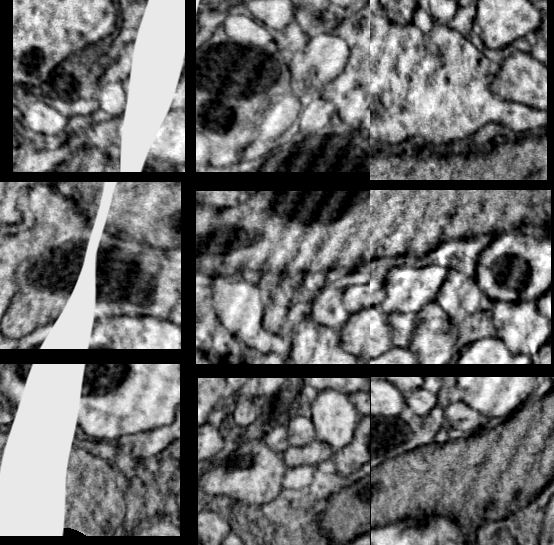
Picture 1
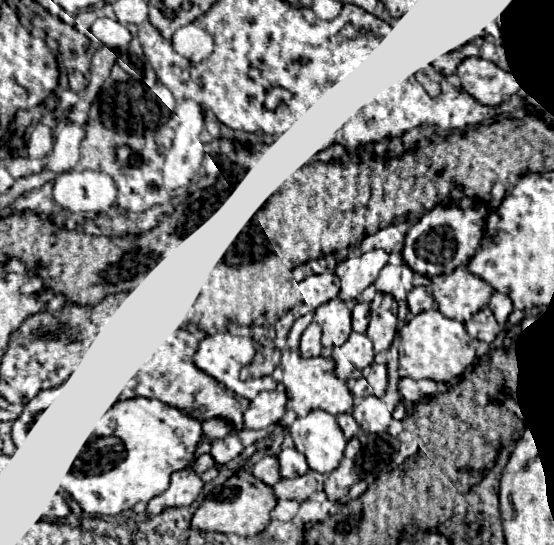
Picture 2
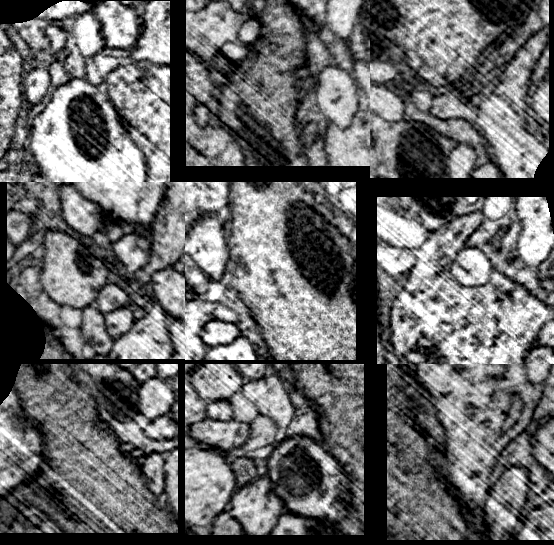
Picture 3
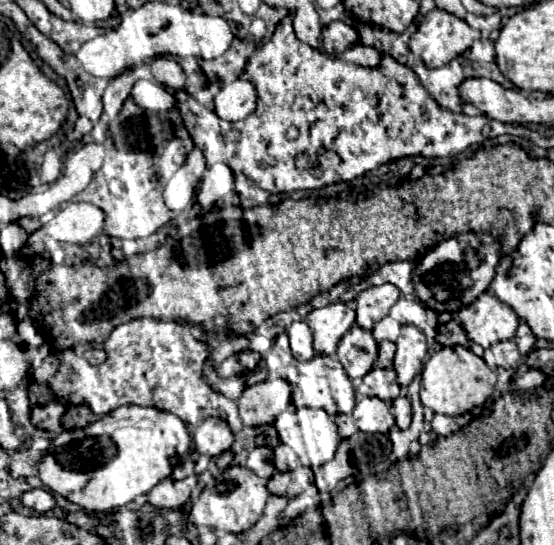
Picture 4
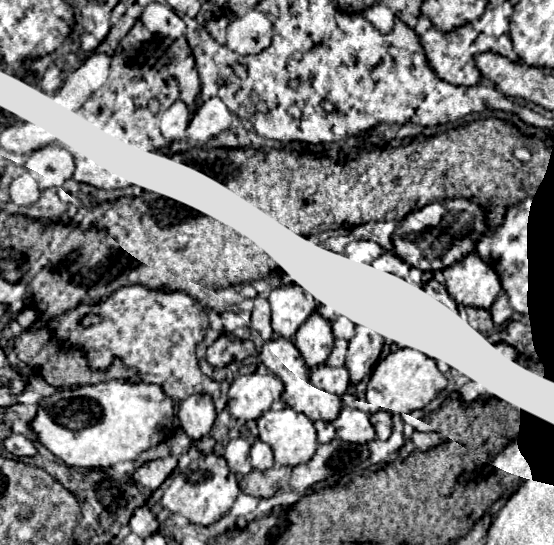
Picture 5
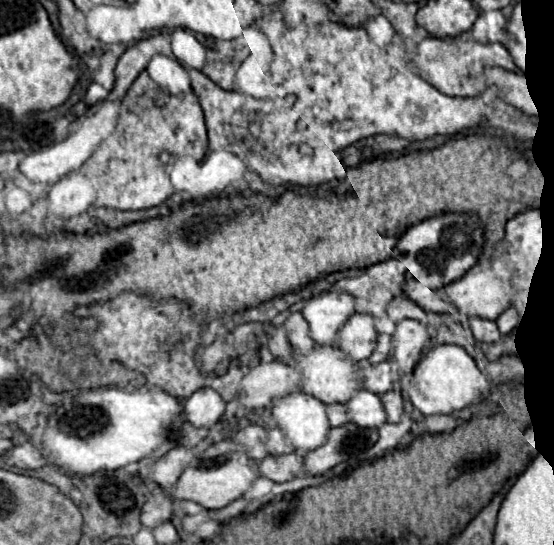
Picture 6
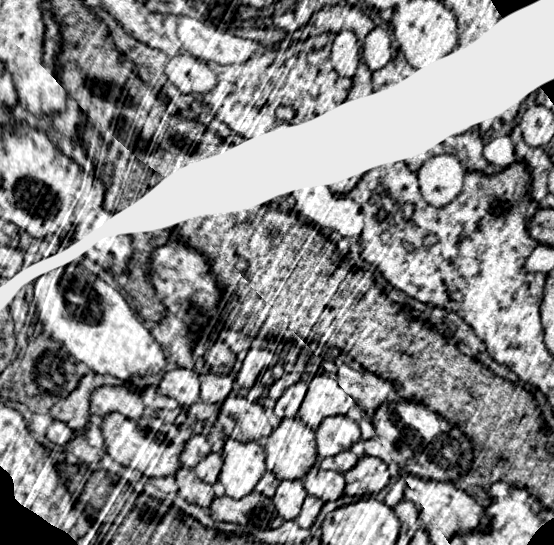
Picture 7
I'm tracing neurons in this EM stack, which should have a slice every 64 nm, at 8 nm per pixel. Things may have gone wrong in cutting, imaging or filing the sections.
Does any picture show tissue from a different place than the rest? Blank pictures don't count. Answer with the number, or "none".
none

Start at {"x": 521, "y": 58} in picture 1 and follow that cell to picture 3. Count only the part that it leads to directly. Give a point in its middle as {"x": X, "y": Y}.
{"x": 506, "y": 500}

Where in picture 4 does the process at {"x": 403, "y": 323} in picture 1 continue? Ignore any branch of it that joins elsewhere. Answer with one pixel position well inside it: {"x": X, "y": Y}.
{"x": 387, "y": 351}

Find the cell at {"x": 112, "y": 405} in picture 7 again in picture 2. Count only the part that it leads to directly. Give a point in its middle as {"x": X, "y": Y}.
{"x": 185, "y": 487}

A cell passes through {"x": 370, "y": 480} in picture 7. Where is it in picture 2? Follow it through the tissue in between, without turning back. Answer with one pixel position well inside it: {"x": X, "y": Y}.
{"x": 384, "y": 324}

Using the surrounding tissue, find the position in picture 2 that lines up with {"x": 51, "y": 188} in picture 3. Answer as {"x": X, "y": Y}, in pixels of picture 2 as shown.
{"x": 158, "y": 519}

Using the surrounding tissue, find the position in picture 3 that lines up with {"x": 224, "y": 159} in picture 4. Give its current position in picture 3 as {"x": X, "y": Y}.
{"x": 414, "y": 263}

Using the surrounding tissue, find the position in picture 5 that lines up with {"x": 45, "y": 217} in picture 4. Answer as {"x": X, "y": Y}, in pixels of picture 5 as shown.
{"x": 25, "y": 153}

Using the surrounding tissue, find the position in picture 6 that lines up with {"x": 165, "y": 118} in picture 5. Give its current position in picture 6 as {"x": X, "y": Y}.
{"x": 175, "y": 166}

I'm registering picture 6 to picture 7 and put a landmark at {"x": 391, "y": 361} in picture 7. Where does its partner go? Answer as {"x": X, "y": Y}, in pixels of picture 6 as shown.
{"x": 375, "y": 243}

